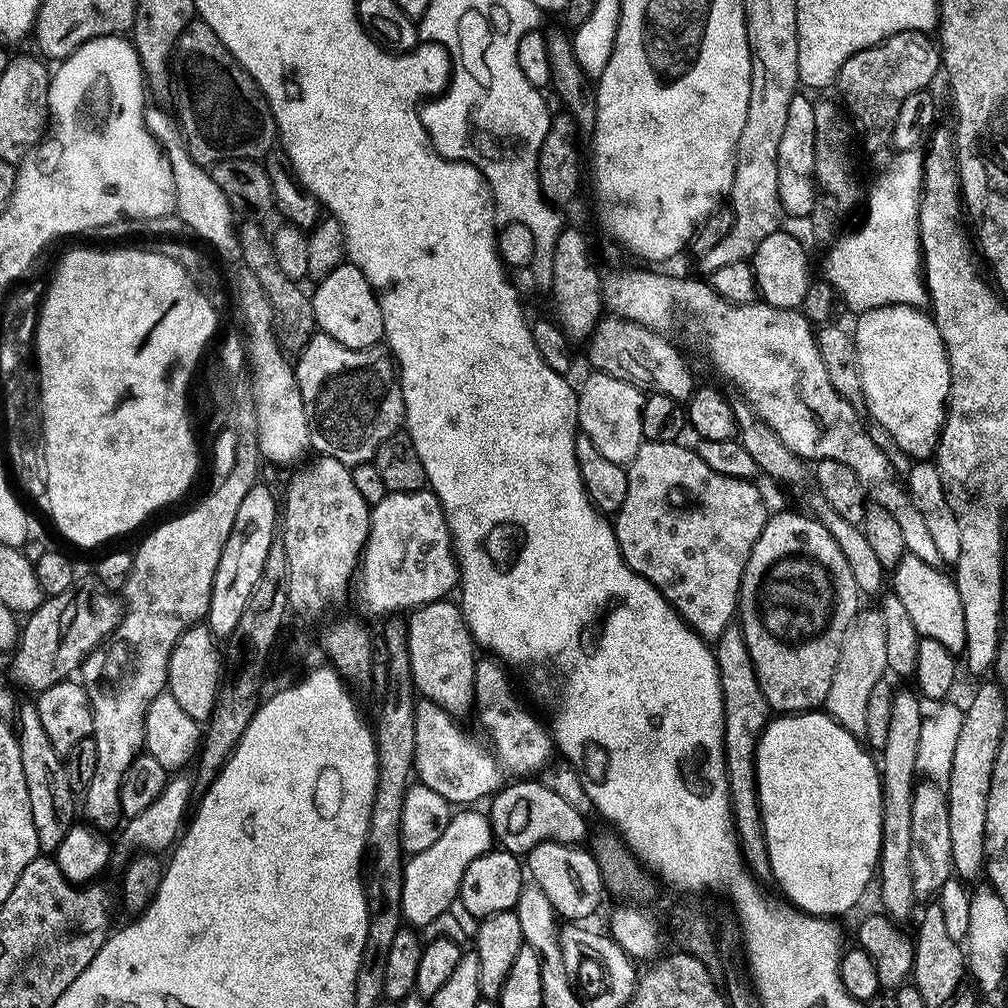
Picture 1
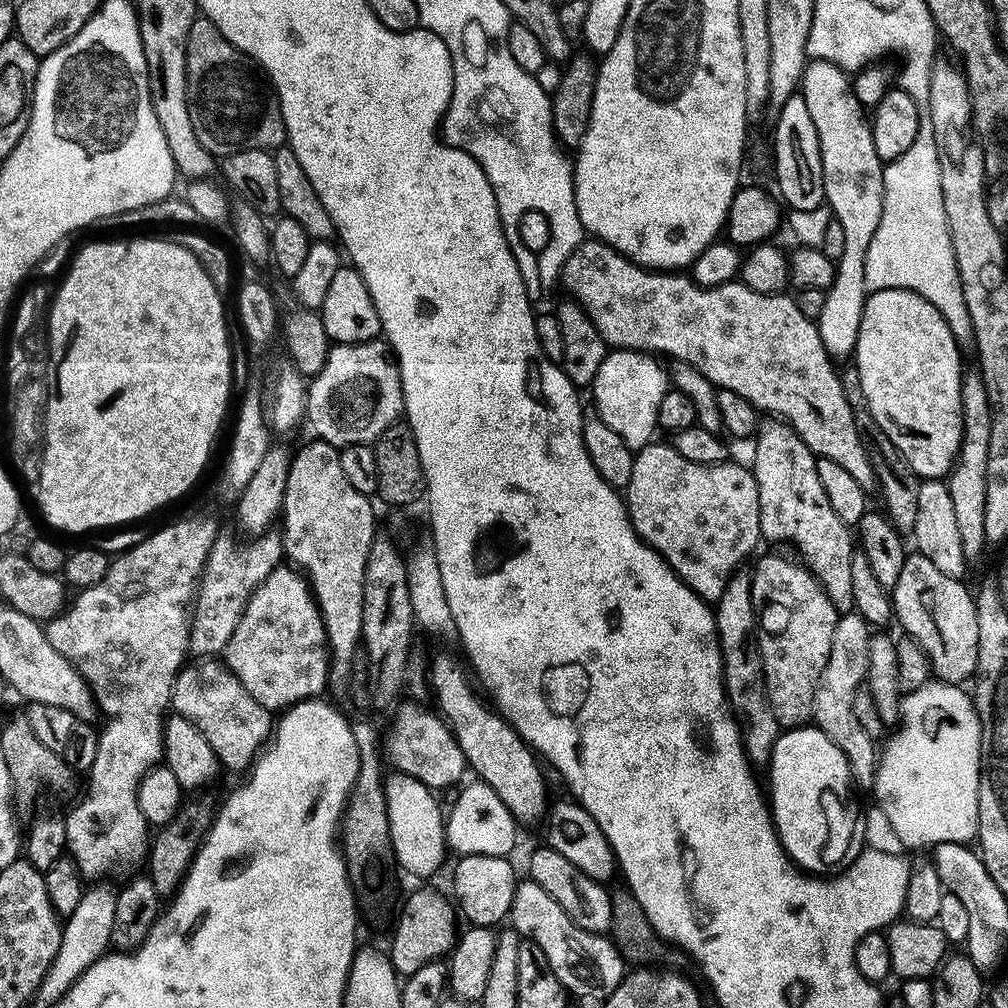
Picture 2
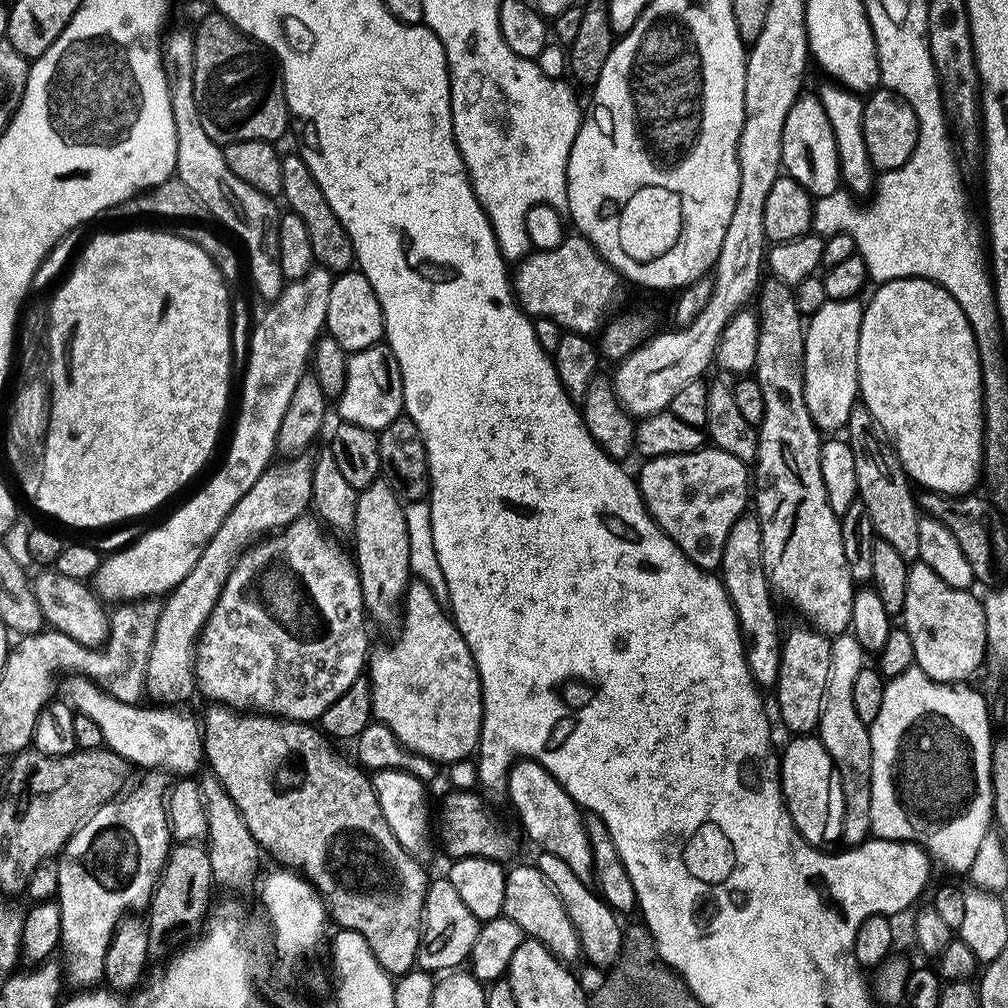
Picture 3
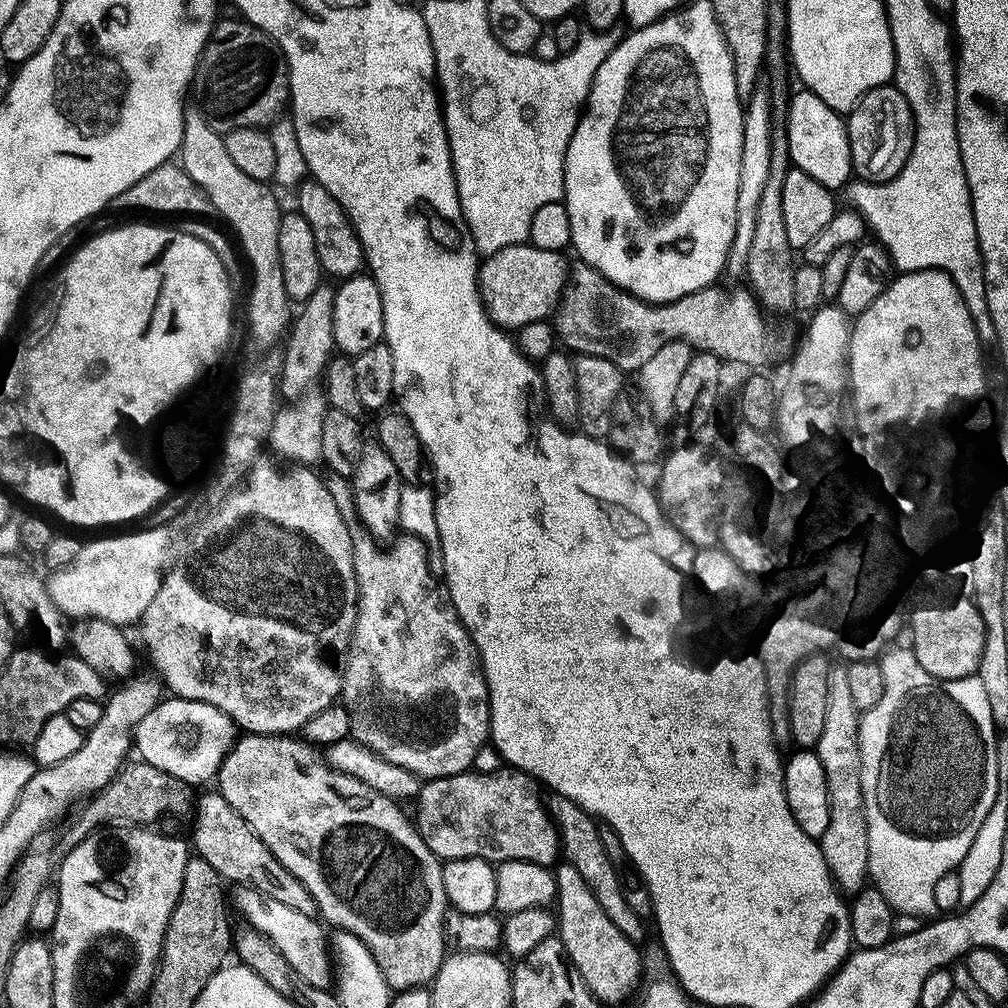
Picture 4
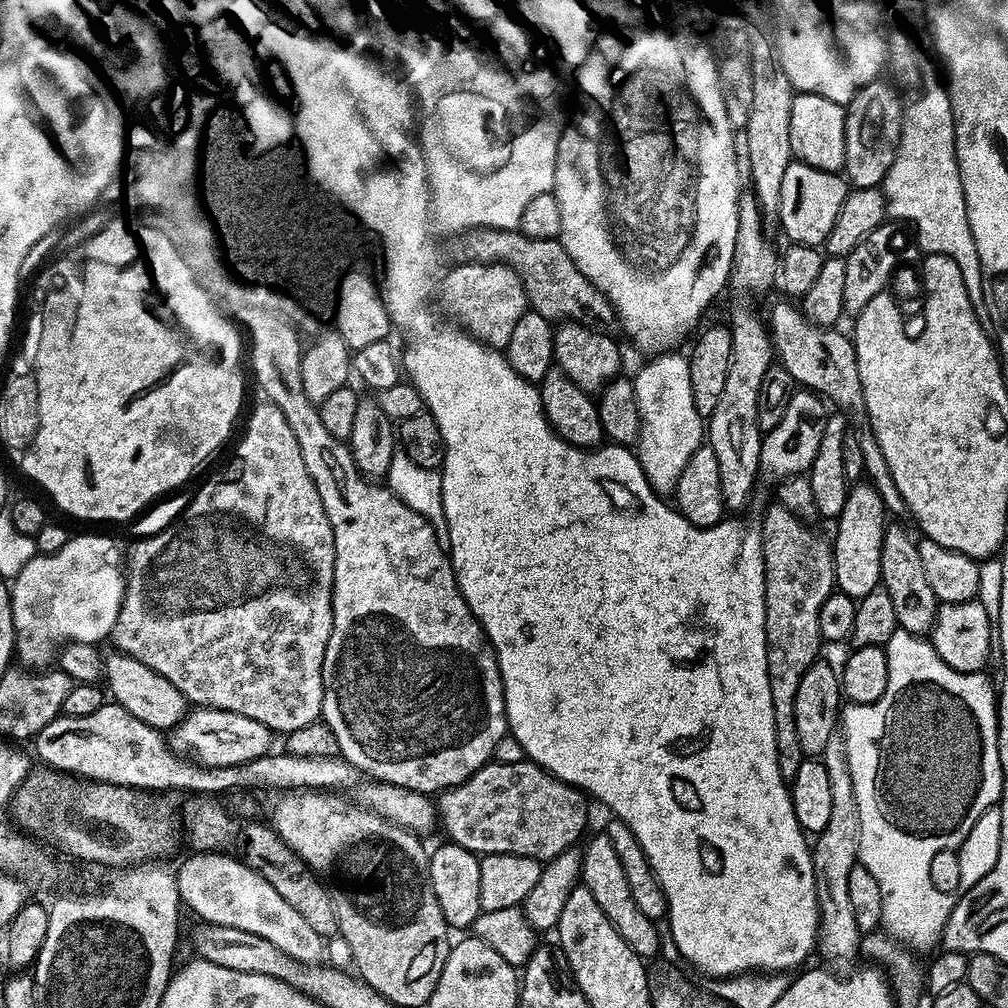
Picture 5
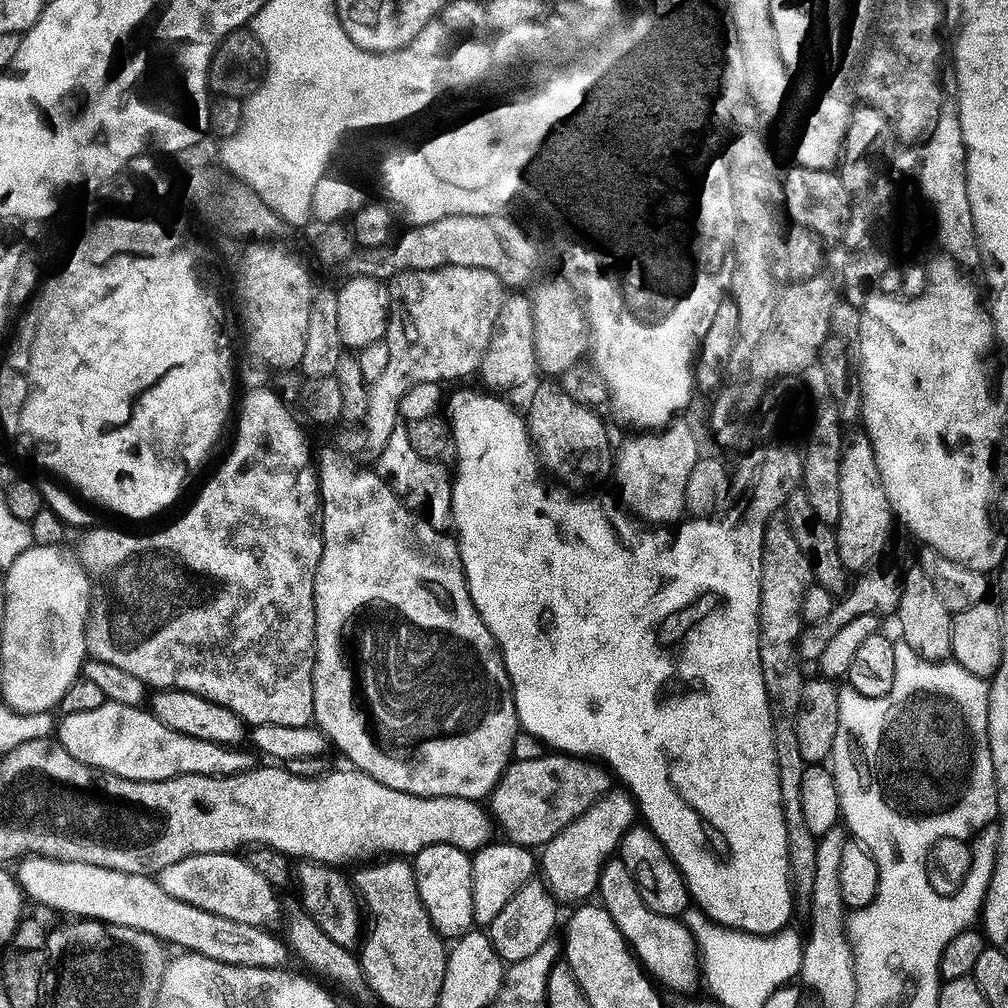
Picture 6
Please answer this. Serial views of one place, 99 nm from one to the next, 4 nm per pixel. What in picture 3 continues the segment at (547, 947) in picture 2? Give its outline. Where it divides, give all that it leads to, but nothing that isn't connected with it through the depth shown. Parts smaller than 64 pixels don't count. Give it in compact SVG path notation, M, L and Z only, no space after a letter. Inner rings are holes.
M539 867L516 868L508 872L506 882L506 902L504 916L513 920L524 931L525 937L540 940L548 948L555 950L565 961L572 962L576 952L581 951L580 937L564 908L564 903L556 895L552 883L540 873Z

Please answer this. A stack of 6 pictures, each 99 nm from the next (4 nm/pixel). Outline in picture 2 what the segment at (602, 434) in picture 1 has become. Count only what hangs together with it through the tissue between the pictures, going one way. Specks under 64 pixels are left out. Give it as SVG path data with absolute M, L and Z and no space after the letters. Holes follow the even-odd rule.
M612 350L609 351L606 362L602 362L602 370L598 370L598 376L590 389L592 400L596 403L595 415L614 434L622 438L622 442L631 450L647 448L657 439L658 433L658 406L662 406L662 398L670 391L670 372L666 367L660 368L659 359L645 354L639 350Z

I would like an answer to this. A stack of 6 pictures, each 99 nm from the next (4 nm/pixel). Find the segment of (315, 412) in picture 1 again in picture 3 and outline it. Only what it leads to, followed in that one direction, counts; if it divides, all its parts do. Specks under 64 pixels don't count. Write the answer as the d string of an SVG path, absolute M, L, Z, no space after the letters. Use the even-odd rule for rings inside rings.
M377 346L348 356L348 377L344 393L338 401L340 420L345 424L362 426L362 430L382 433L405 415L404 375L400 363L391 348Z

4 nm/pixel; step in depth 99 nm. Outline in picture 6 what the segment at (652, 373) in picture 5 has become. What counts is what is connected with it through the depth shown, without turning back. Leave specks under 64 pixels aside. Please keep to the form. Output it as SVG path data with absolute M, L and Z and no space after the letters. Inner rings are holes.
M673 421L662 431L632 436L621 447L617 447L614 458L614 477L622 489L623 505L637 519L652 522L654 526L681 523L687 513L686 489L690 475L702 459L695 430L684 422Z

